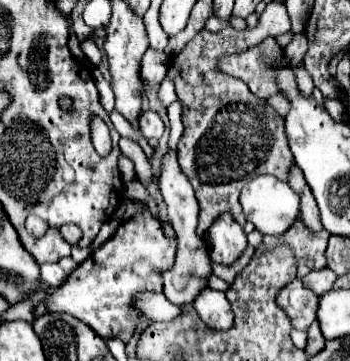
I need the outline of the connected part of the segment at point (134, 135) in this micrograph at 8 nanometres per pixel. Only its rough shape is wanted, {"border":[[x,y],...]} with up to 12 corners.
{"border":[[115,109],[109,118],[120,136],[136,141],[149,160],[155,149]]}

